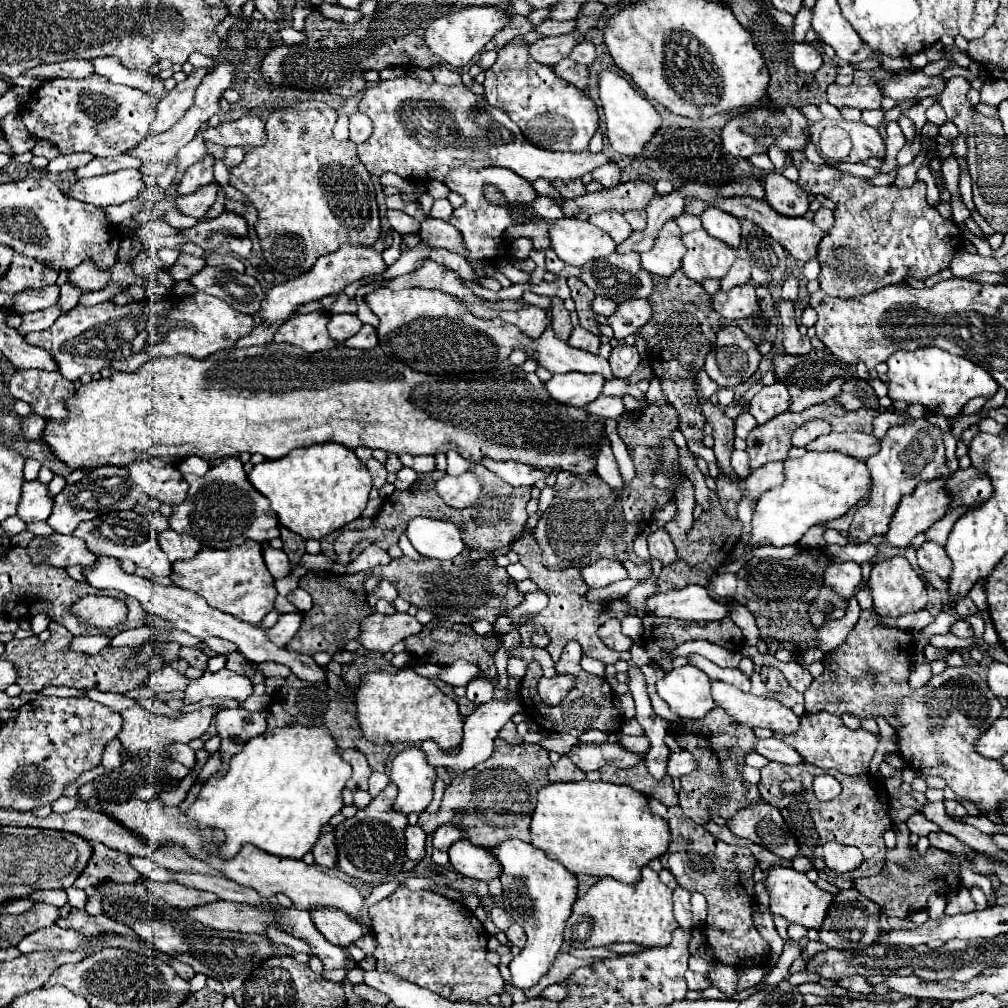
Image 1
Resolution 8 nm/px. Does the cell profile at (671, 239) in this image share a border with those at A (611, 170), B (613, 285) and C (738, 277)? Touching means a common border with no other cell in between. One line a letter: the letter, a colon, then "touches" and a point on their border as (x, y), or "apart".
A: apart
B: touches (642, 267)
C: apart

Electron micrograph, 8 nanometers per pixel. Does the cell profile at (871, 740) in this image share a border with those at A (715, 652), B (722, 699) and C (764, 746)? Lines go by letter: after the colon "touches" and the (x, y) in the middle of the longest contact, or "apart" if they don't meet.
A: apart
B: touches (791, 732)
C: touches (790, 745)

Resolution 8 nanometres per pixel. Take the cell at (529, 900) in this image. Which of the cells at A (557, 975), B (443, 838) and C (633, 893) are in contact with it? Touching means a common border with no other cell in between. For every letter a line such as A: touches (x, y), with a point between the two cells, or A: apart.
A: touches (544, 974)
B: apart
C: touches (568, 917)

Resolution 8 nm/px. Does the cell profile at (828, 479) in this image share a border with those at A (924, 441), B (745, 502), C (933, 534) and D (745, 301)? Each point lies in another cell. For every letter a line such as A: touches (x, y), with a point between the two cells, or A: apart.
A: touches (869, 480)
B: touches (777, 486)
C: apart
D: apart

